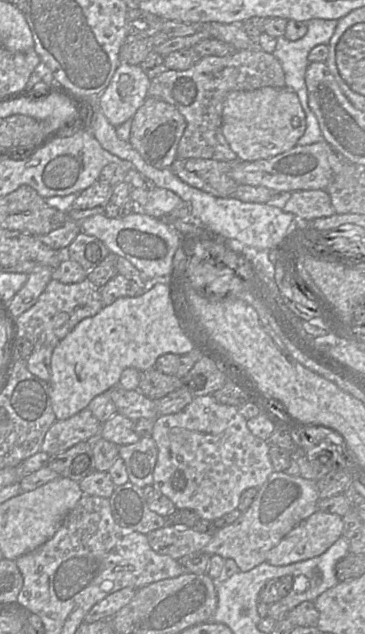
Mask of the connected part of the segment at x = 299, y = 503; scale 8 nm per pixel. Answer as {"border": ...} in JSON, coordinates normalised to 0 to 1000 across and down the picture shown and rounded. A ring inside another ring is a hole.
{"border":[[[748,743],[710,770],[679,804],[636,826],[595,834],[575,855],[540,871],[638,882],[658,901],[679,902],[729,886],[732,872],[822,823],[871,804],[874,789],[868,759]]]}

